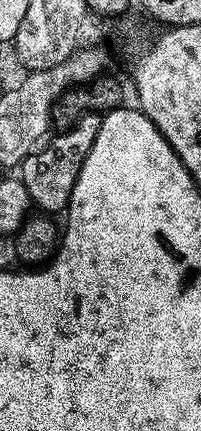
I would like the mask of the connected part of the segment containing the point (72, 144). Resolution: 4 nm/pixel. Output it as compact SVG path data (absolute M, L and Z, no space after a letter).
M87 112L82 118L78 118L78 122L74 122L74 126L57 131L52 141L49 139L39 150L29 151L21 159L18 178L26 186L29 201L35 207L37 204L41 213L57 214L56 212L63 213L67 209L78 182L78 174L86 162L86 154L90 154L90 146L94 146L94 138L98 138L101 119L101 113Z

